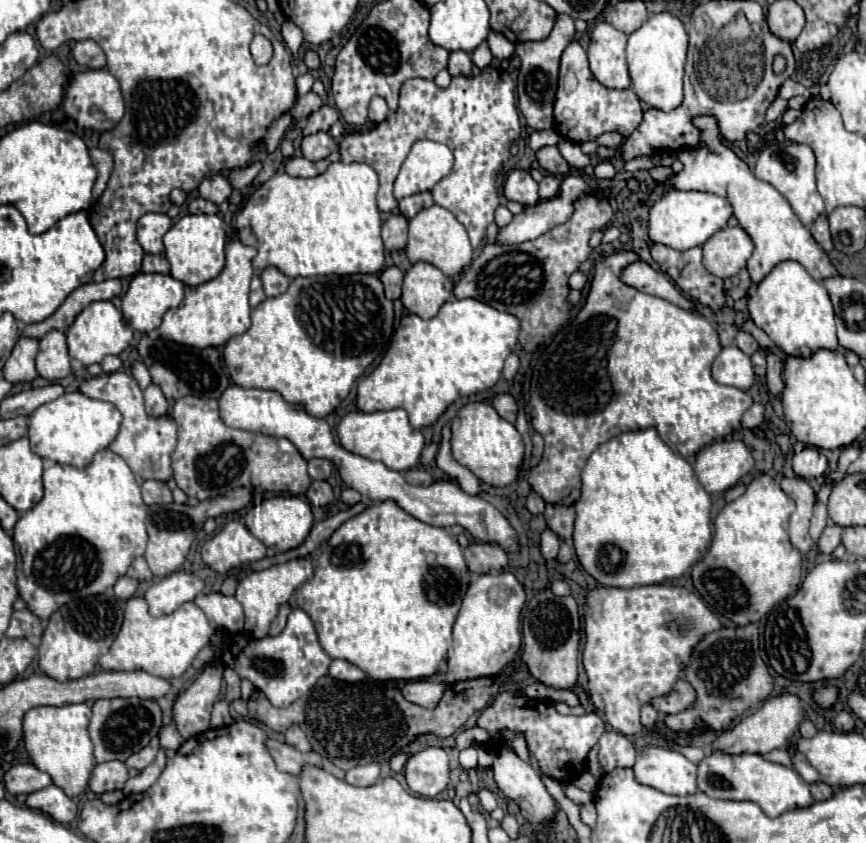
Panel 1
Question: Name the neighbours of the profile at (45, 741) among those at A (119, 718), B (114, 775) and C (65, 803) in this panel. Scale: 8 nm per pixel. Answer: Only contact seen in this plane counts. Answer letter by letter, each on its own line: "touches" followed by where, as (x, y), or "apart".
A: touches (89, 736)
B: touches (90, 776)
C: touches (64, 791)

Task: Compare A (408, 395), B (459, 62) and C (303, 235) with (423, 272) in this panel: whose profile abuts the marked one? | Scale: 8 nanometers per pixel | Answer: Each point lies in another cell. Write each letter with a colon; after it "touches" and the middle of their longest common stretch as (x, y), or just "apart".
A: touches (430, 317)
B: apart
C: apart

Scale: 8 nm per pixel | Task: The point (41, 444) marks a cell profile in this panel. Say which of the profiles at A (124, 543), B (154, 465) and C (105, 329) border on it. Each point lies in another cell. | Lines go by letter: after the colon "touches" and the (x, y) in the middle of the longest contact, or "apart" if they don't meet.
A: touches (73, 465)
B: touches (113, 405)
C: apart

